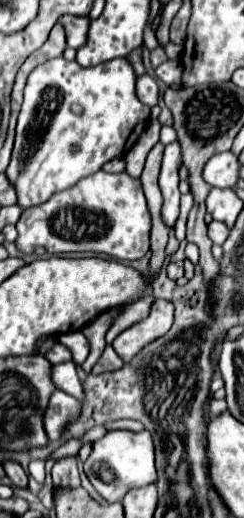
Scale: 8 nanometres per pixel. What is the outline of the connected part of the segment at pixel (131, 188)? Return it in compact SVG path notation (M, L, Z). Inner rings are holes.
M98 171L96 175L84 177L78 181L78 185L56 193L50 197L50 201L36 205L32 209L26 209L22 217L16 223L18 229L18 239L16 247L24 255L32 255L36 247L44 247L48 253L84 253L84 251L94 251L94 253L108 253L110 257L124 259L124 261L134 261L142 259L150 251L150 213L146 197L144 195L141 182L132 179L128 173L106 173Z

